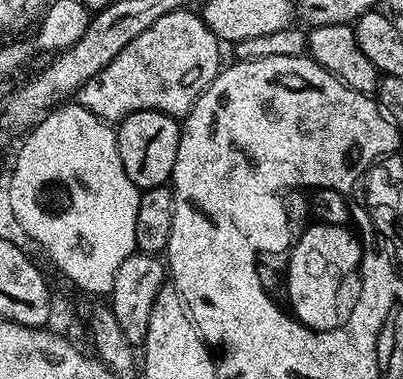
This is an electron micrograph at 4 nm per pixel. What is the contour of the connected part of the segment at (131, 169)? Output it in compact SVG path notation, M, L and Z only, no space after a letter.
M140 110L128 114L116 128L118 149L120 150L120 162L124 166L124 174L132 178L132 182L140 190L147 188L160 188L170 184L172 166L176 166L176 150L180 150L180 134L182 125L175 117L157 112L156 110Z

